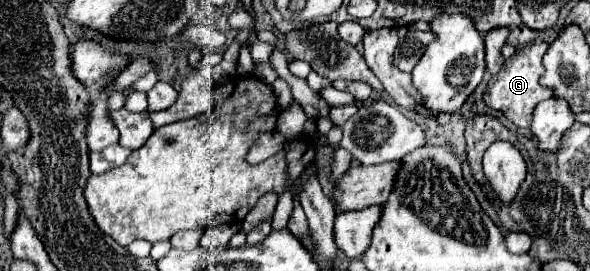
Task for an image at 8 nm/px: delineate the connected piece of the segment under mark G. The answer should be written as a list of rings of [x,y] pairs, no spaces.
[[[534,41],[534,43],[524,45],[520,51],[516,51],[512,57],[508,57],[502,63],[500,71],[492,77],[492,81],[488,83],[488,89],[484,93],[484,103],[490,109],[496,109],[496,111],[506,113],[506,117],[514,125],[518,125],[518,127],[530,127],[534,107],[540,101],[544,101],[544,99],[548,99],[548,97],[554,95],[554,91],[550,87],[540,85],[540,75],[544,75],[542,57],[548,51],[548,47],[550,45],[546,41]]]

